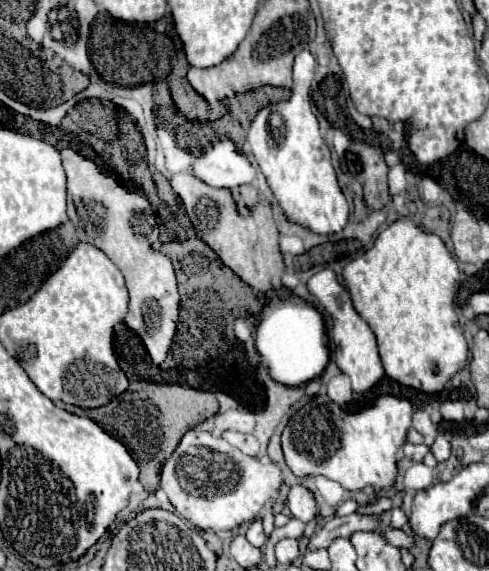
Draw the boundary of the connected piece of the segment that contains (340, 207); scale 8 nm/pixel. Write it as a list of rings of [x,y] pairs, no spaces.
[[[302,50],[296,56],[290,100],[268,104],[256,114],[248,132],[248,144],[288,220],[298,222],[316,234],[332,234],[346,226],[350,206],[338,186],[330,150],[320,136],[320,126],[310,106],[314,66],[316,60],[310,50]]]

